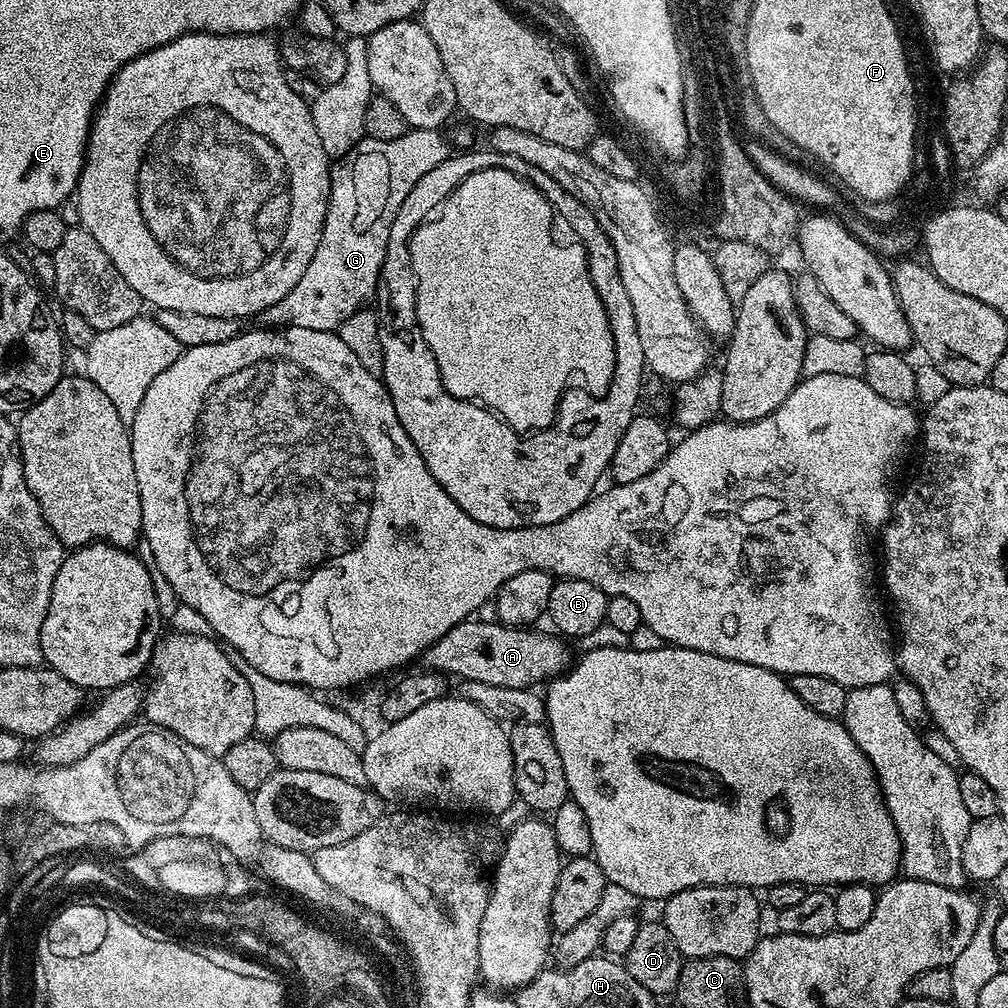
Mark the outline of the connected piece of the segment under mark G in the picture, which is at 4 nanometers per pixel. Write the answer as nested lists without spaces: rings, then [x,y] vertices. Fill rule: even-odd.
[[[413,128],[402,138],[378,142],[367,138],[358,141],[332,168],[332,193],[318,250],[298,286],[274,306],[262,313],[265,325],[302,330],[336,332],[350,314],[360,311],[376,295],[376,283],[386,258],[390,226],[406,202],[406,194],[434,166],[449,159],[450,144],[443,131]]]

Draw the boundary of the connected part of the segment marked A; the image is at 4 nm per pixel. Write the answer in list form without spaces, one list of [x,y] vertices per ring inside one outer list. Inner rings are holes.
[[[469,618],[464,621],[463,624],[454,626],[446,634],[442,634],[442,638],[435,640],[431,646],[425,650],[422,654],[422,661],[424,660],[423,667],[425,669],[431,670],[433,672],[438,672],[441,674],[447,674],[449,677],[460,676],[461,681],[473,680],[474,682],[482,682],[483,684],[489,684],[490,686],[510,686],[511,688],[532,688],[533,686],[540,686],[536,684],[543,685],[545,682],[551,682],[556,679],[557,676],[563,676],[565,672],[569,671],[574,664],[574,655],[568,649],[569,641],[567,639],[561,638],[559,635],[553,634],[551,631],[548,632],[532,632],[536,630],[529,630],[527,627],[523,628],[510,628],[506,624],[499,622],[491,622],[492,624],[487,624],[484,620],[476,620],[480,618]]]

